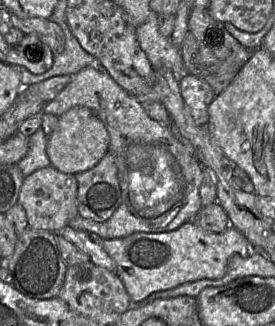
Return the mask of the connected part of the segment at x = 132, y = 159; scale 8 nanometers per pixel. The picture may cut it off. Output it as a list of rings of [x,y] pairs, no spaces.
[[[89,66],[71,76],[71,82],[45,104],[43,112],[60,117],[75,106],[84,106],[102,121],[109,134],[109,151],[115,158],[121,204],[107,221],[96,222],[77,215],[68,225],[75,230],[94,233],[104,240],[138,232],[169,232],[191,221],[203,207],[199,190],[204,167],[190,146],[171,127],[151,119],[142,104],[101,67]]]

